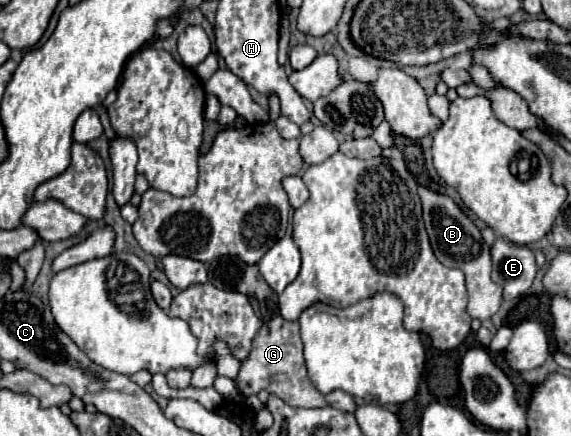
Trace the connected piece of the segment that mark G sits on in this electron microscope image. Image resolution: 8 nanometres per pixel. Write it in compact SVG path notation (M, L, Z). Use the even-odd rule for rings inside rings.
M281 315L267 321L255 335L251 353L241 363L241 369L237 375L237 385L239 385L241 393L247 397L257 395L261 389L265 389L265 391L281 397L291 407L335 407L335 409L341 409L347 413L355 413L355 405L357 405L355 399L345 391L333 391L329 395L323 395L311 385L311 381L307 377L307 369L305 369L303 345L299 339L299 323L287 321Z

